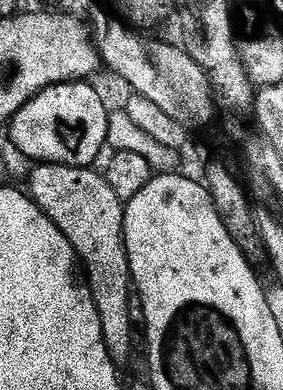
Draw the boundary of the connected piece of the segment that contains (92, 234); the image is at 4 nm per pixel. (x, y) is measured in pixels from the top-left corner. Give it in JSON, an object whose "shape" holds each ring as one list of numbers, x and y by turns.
{"shape":[[42,163,34,168,29,175,27,194,35,205,39,205,43,214,51,217,51,221,55,221,63,237,71,241,73,251,83,264,83,275,91,289,95,309,99,309,99,325,103,325,103,341,113,362,124,365,133,351,133,311,135,315,134,300,133,303,129,300,131,276,125,248,125,203,119,197,115,197,115,189,111,189,111,185,100,170,87,167,60,167,58,163]]}

